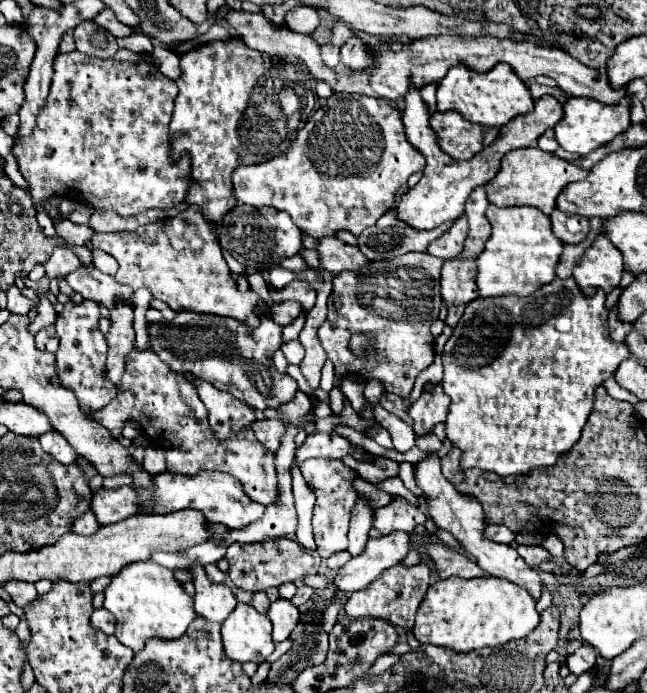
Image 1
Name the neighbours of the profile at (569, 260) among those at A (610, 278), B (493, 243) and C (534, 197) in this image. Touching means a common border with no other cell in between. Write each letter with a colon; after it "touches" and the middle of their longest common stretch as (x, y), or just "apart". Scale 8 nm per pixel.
A: touches (576, 262)
B: touches (557, 261)
C: apart

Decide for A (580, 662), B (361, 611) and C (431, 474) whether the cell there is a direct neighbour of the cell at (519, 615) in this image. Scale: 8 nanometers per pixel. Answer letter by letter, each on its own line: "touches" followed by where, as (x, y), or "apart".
A: apart
B: touches (420, 603)
C: touches (513, 583)

